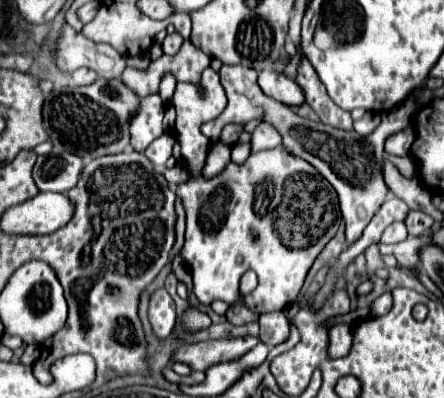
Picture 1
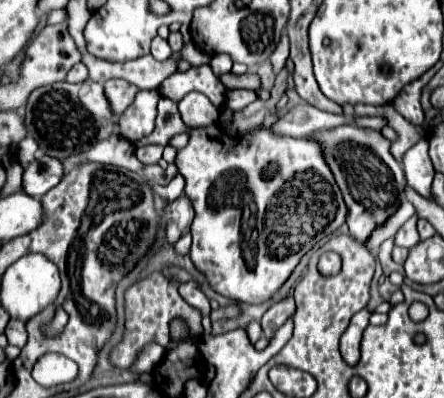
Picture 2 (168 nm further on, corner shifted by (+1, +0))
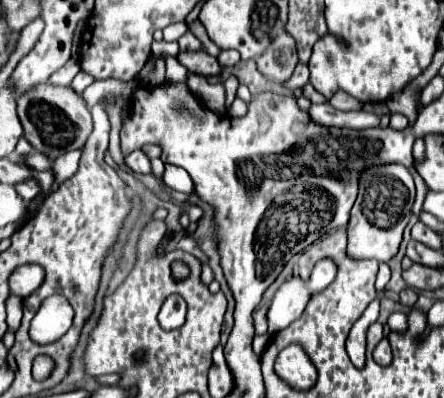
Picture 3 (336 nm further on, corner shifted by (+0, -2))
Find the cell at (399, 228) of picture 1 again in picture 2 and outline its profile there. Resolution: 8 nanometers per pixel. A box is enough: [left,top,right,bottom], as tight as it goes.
[394,215,420,249]

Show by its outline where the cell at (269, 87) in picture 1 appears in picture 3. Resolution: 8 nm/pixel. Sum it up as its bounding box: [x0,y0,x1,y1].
[177,51,221,77]

